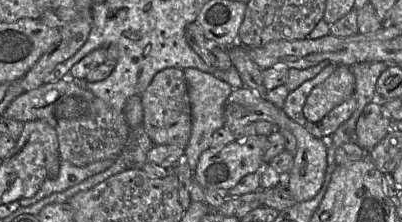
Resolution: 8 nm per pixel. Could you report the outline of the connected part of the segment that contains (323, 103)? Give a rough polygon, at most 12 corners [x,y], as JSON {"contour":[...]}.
{"contour":[[348,66],[314,87],[303,106],[310,122],[320,121],[355,92]]}

